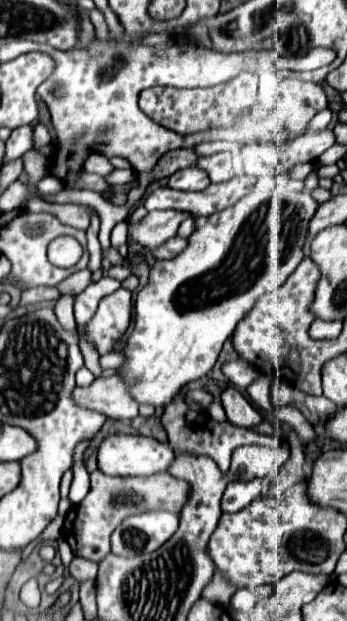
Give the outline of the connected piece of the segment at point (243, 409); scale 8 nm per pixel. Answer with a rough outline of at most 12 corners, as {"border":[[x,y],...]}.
{"border":[[235,388],[221,394],[227,420],[253,428],[261,414]]}

